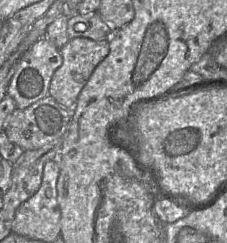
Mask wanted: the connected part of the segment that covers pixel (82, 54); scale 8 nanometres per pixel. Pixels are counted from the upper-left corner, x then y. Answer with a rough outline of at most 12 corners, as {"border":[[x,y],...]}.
{"border":[[70,39],[48,95],[72,111],[107,39]]}

